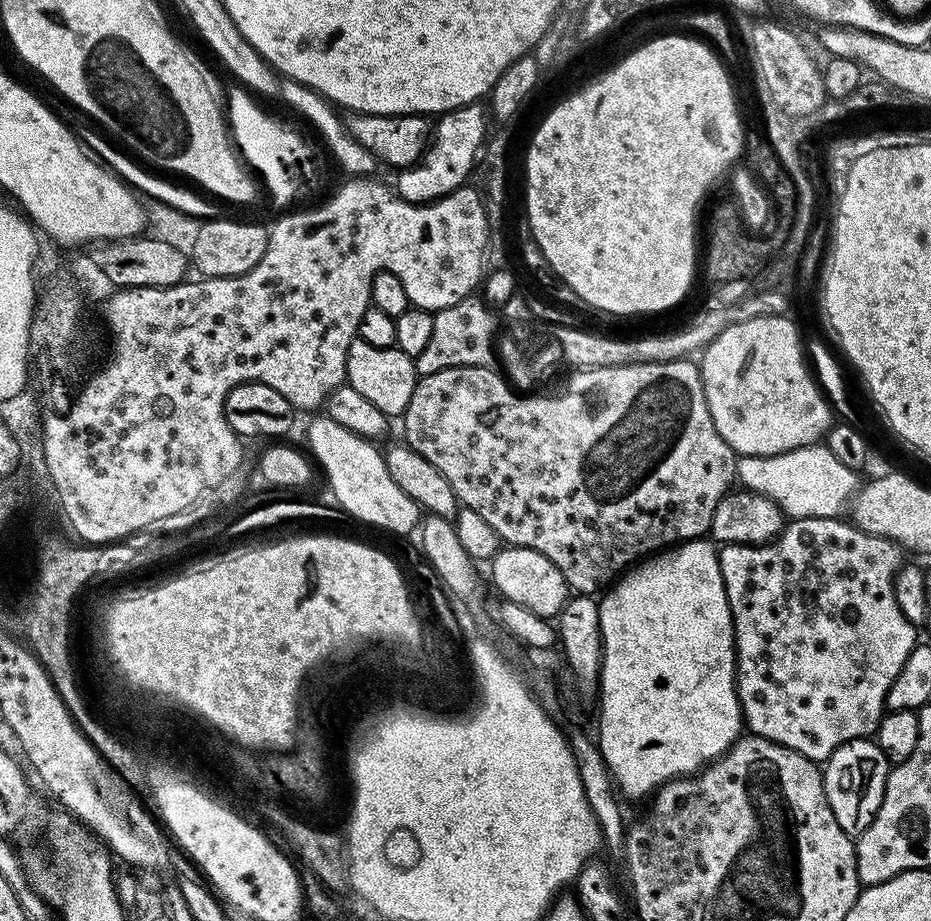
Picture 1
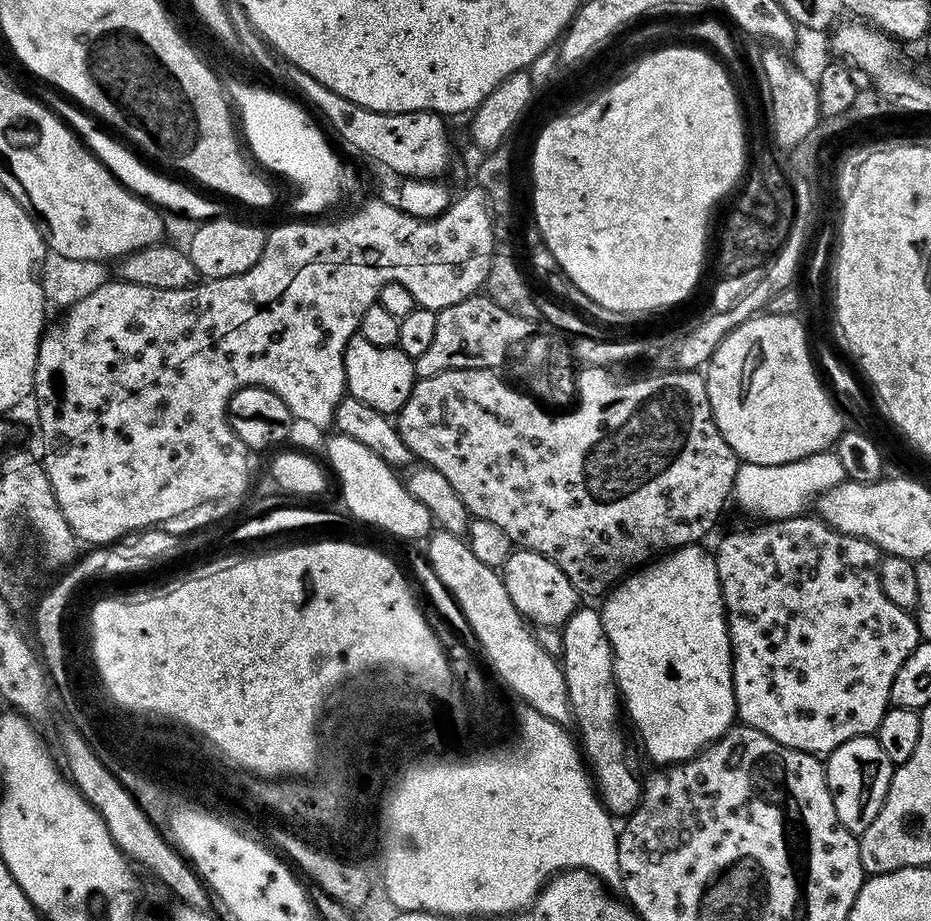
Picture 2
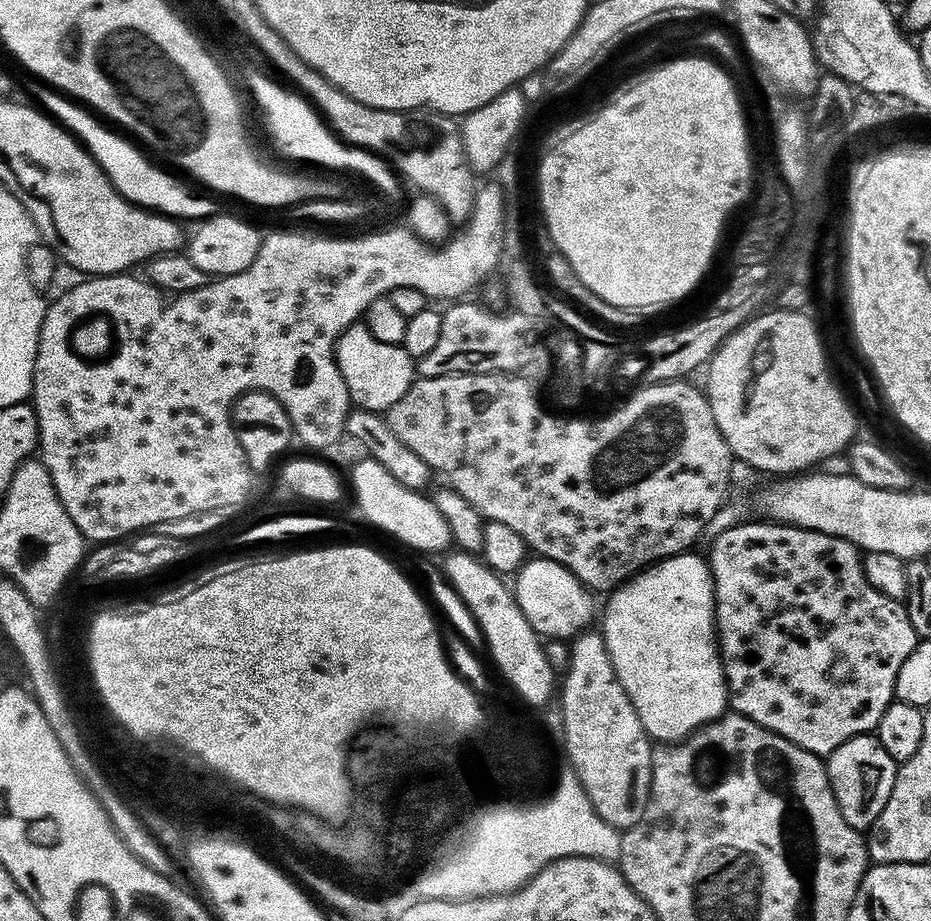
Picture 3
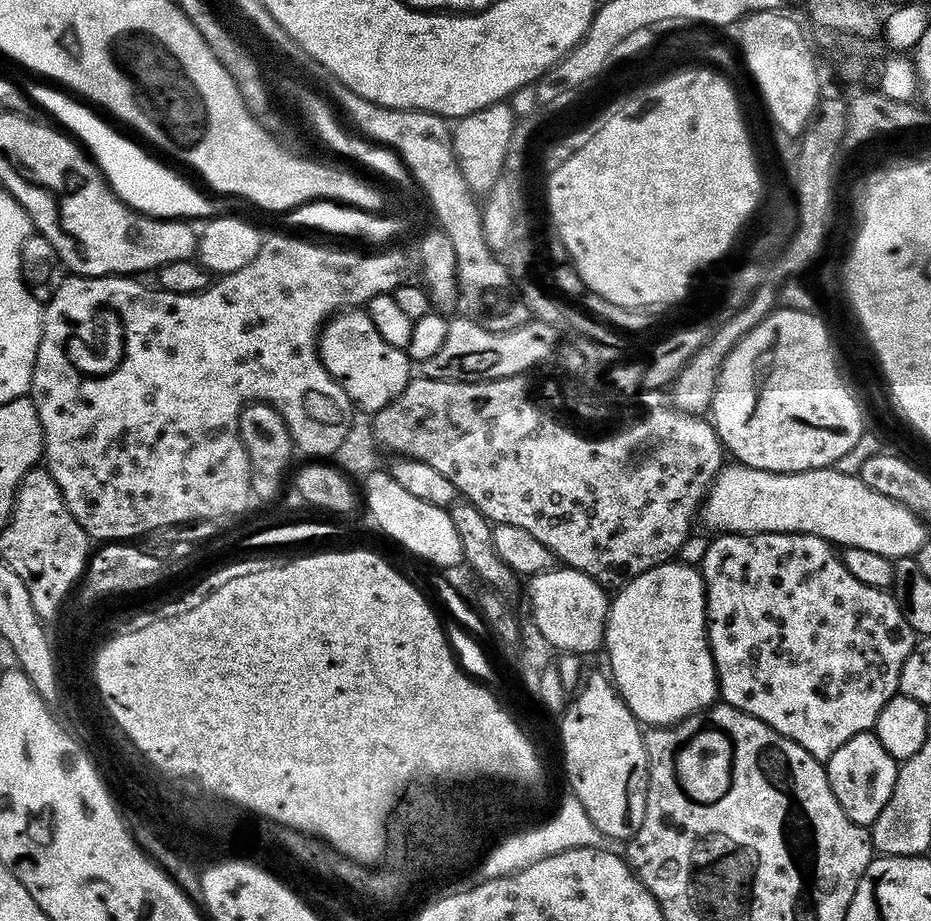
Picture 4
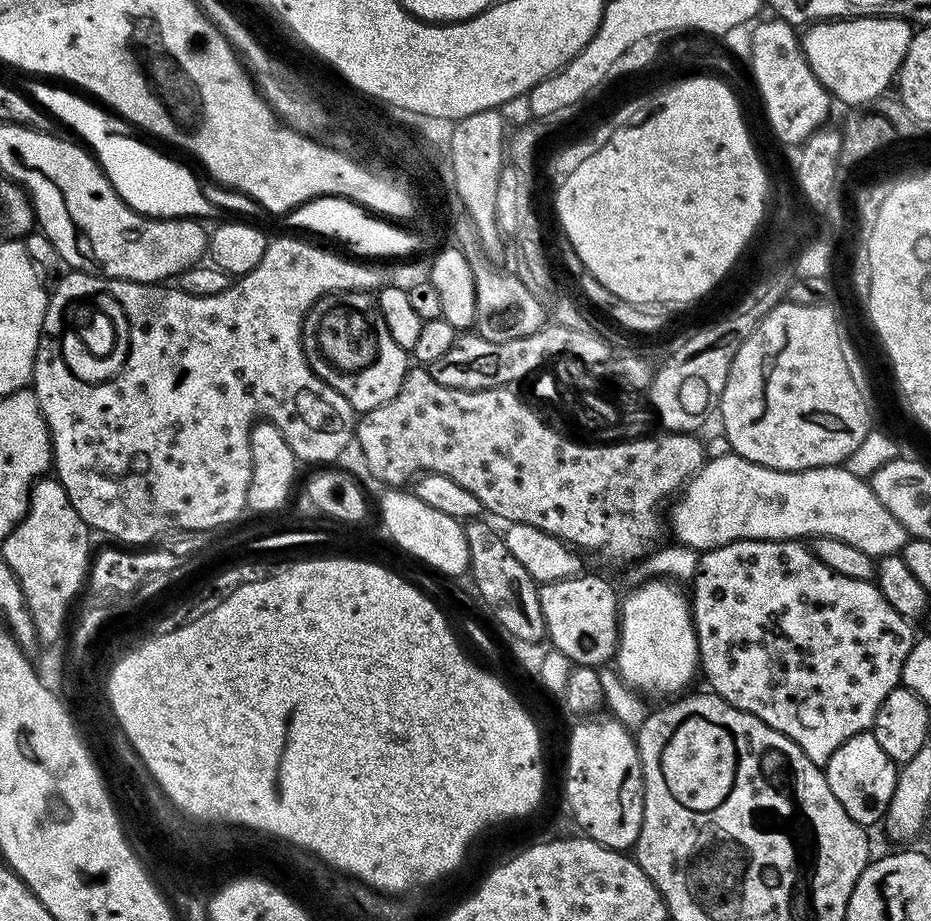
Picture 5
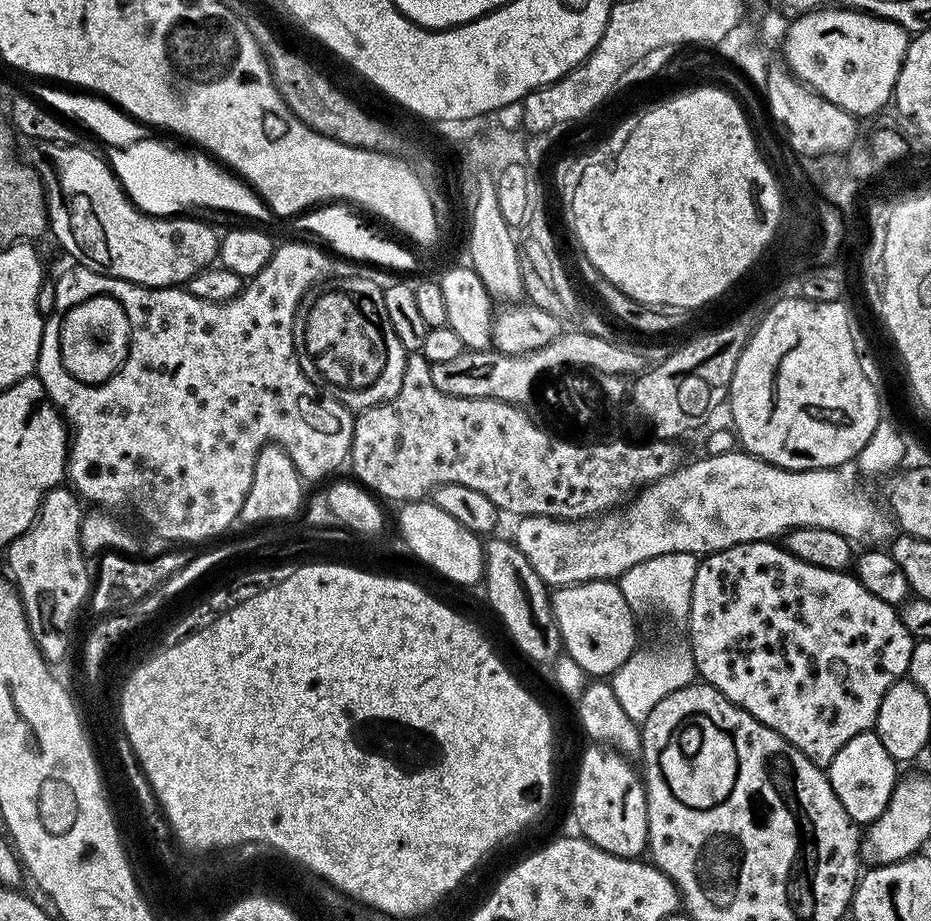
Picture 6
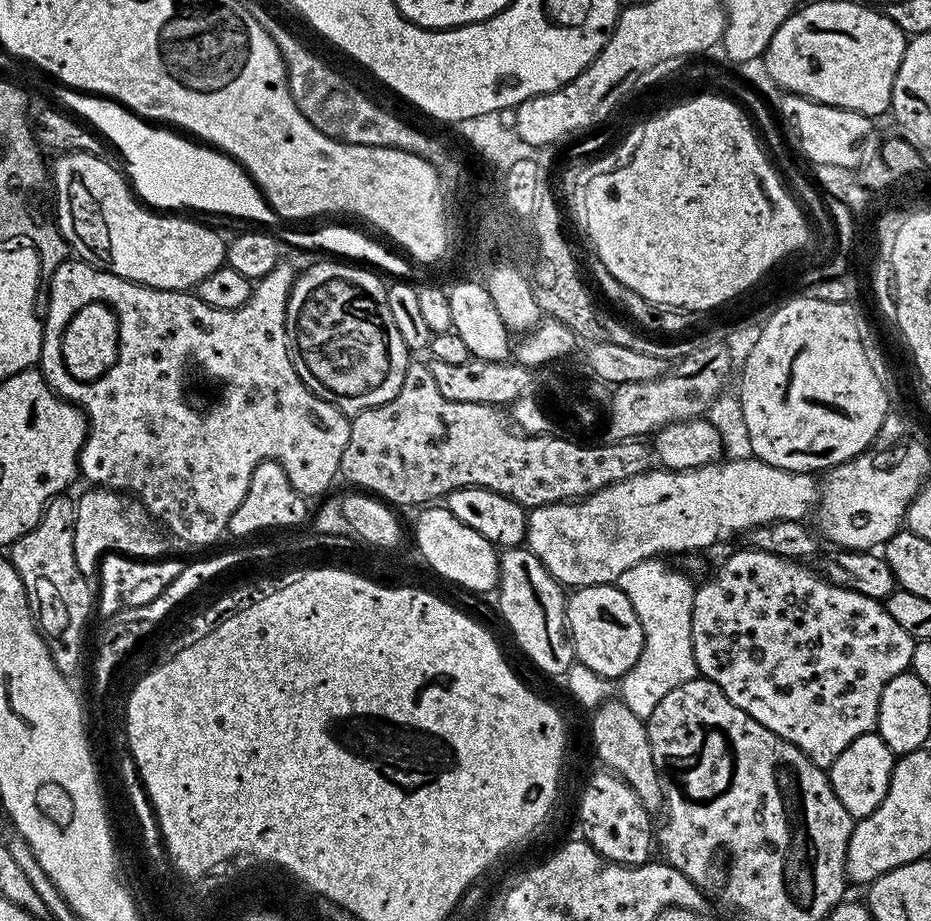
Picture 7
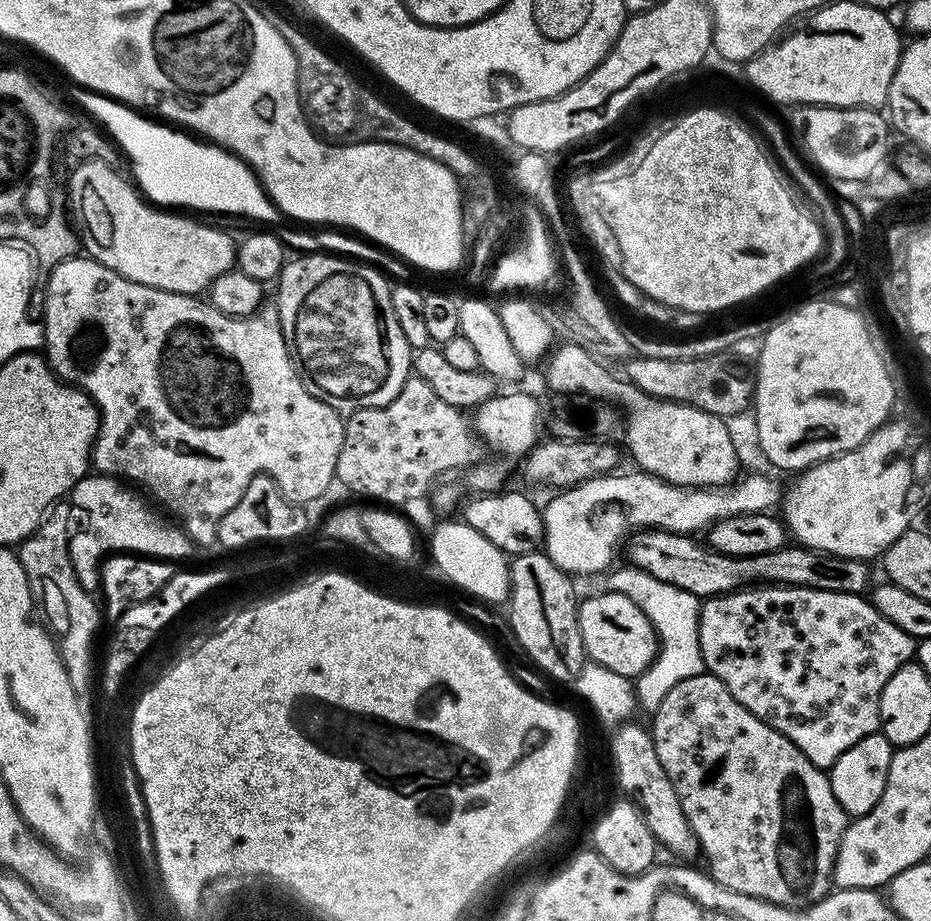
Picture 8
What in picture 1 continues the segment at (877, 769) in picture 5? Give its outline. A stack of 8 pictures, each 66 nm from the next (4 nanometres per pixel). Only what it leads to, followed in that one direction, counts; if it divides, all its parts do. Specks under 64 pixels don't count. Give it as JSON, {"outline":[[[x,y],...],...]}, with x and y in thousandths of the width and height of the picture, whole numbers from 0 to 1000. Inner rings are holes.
{"outline":[[[940,802],[914,803],[896,819],[884,831],[885,857],[887,871],[892,871],[892,879],[896,879],[896,888],[900,888],[900,897],[909,901],[913,909],[925,908],[939,893],[939,884],[943,884],[943,875],[947,875],[947,866],[952,858],[952,845],[956,837],[954,824],[941,809]]]}

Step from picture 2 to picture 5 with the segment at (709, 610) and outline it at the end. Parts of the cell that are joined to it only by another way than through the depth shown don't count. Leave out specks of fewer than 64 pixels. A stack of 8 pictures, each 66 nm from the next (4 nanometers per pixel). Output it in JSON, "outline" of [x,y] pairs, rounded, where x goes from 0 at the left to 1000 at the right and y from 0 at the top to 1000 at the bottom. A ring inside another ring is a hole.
{"outline":[[[694,629],[666,656],[666,698],[660,721],[669,742],[684,752],[722,758],[750,734],[752,707],[743,679],[743,658],[736,640],[734,643],[730,638],[721,629]]]}

